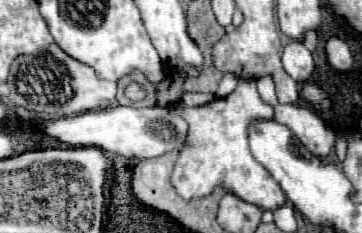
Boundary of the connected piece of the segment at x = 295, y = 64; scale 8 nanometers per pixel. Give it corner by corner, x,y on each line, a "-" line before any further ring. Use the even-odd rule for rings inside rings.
290,42
284,48
282,64
288,76
292,76
296,82
306,82
312,76
314,60
310,50
300,42

